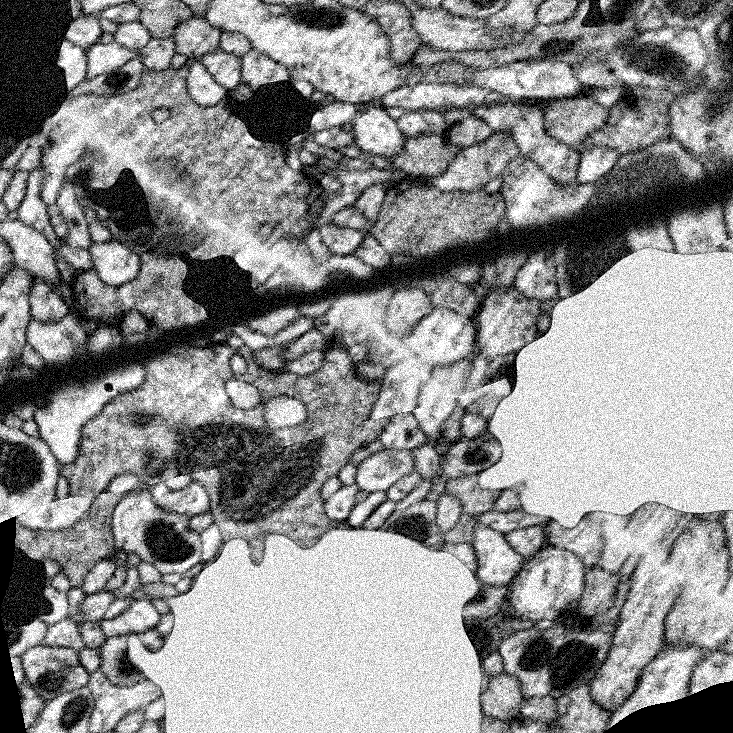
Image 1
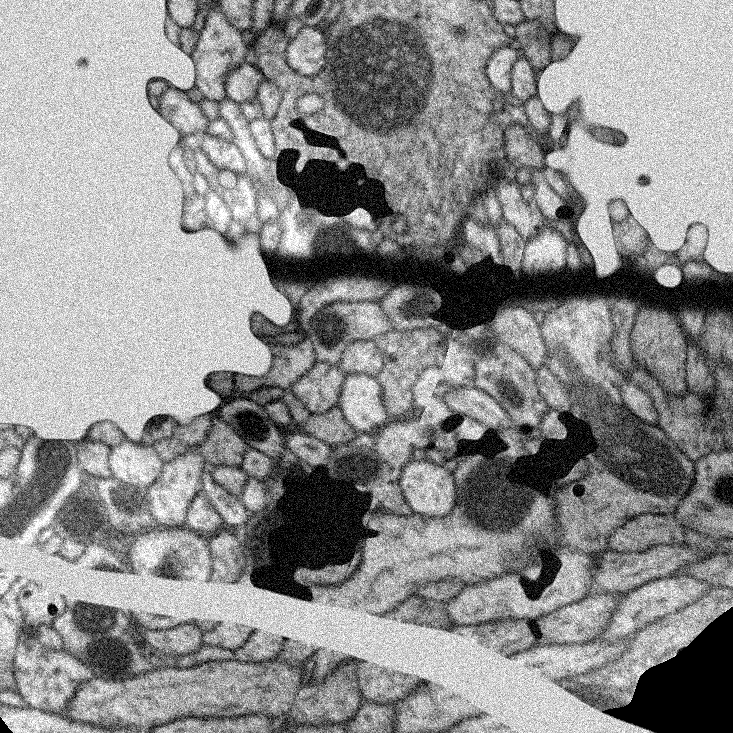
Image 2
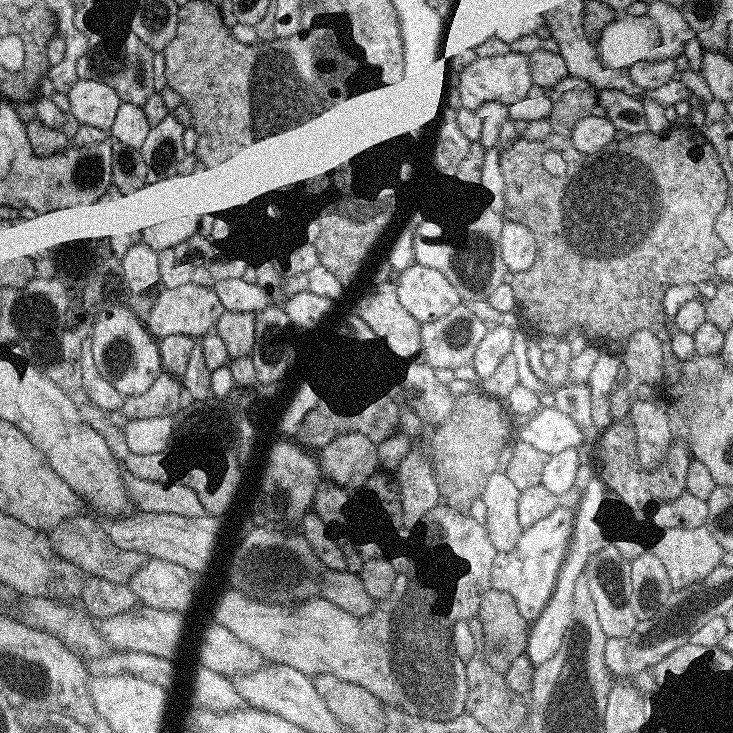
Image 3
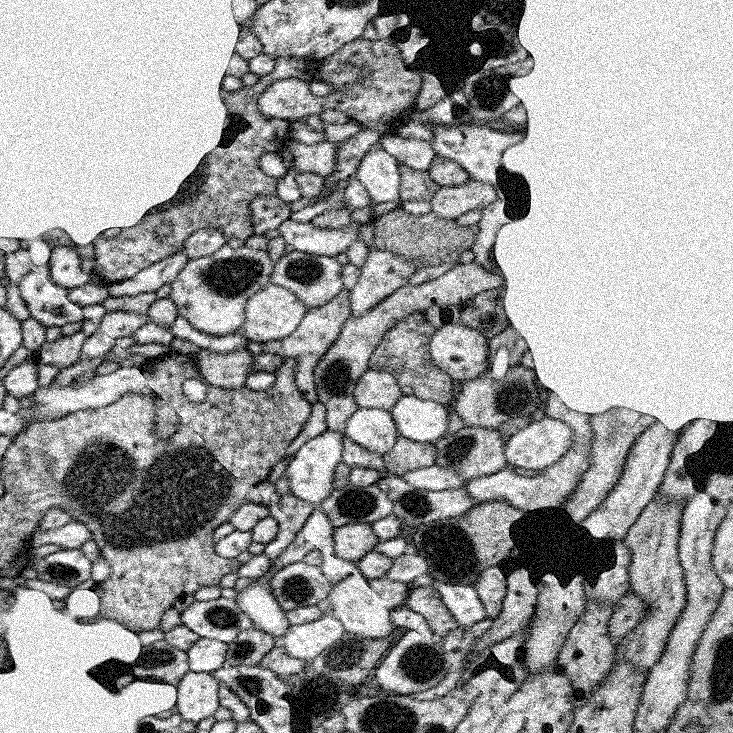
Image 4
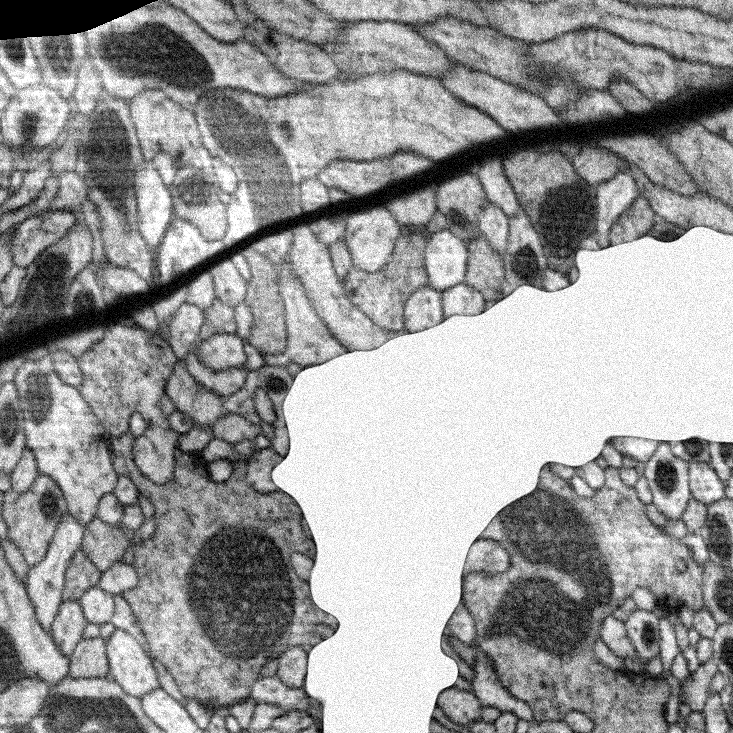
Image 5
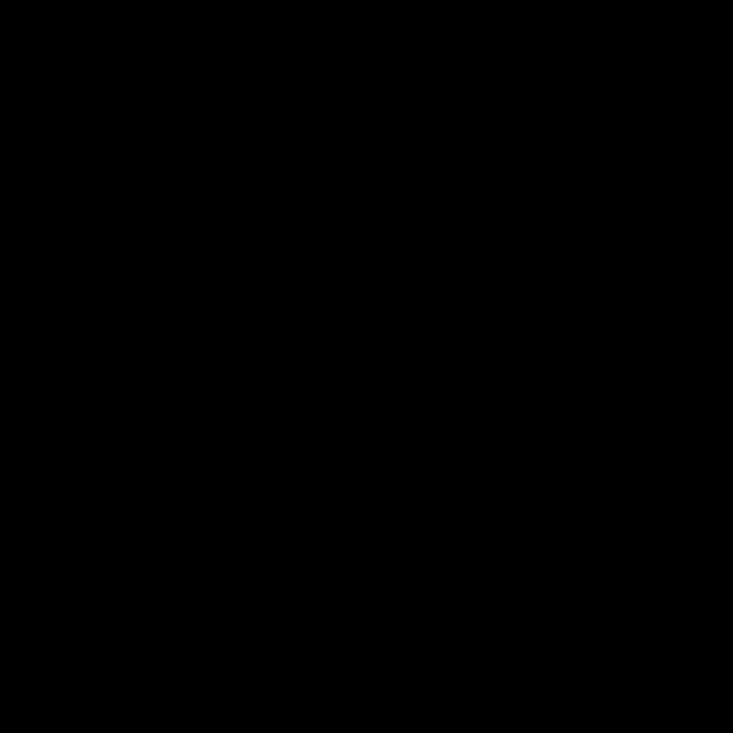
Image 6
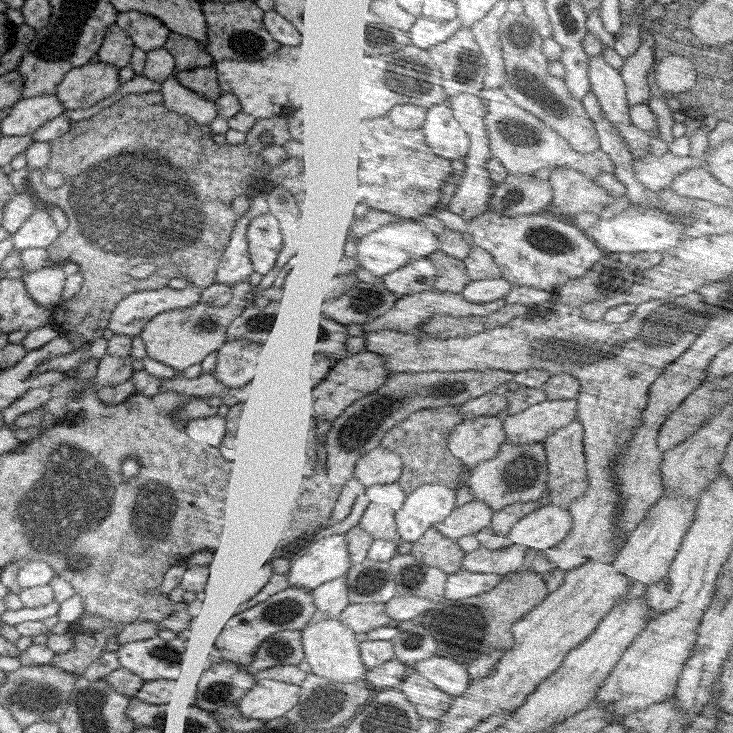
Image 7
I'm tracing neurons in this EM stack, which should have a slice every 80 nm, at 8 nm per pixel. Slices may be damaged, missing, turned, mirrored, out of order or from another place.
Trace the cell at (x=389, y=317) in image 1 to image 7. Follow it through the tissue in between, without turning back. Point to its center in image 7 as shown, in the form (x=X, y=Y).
(x=378, y=467)

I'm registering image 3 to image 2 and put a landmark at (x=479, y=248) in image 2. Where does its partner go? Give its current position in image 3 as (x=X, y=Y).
(x=557, y=367)

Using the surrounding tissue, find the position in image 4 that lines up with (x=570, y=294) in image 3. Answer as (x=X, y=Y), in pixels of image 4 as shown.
(x=241, y=180)

